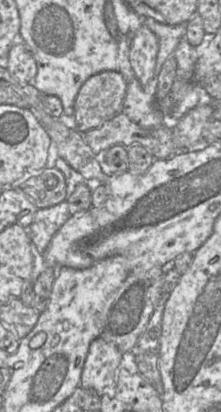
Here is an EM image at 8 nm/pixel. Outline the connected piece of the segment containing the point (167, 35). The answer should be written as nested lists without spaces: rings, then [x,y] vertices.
[[[144,18],[144,24],[157,36],[159,41],[159,50],[157,54],[157,61],[154,70],[154,76],[146,86],[143,86],[145,91],[155,96],[158,77],[166,59],[173,55],[175,48],[179,41],[185,36],[185,24],[167,25],[157,22],[152,18]]]

